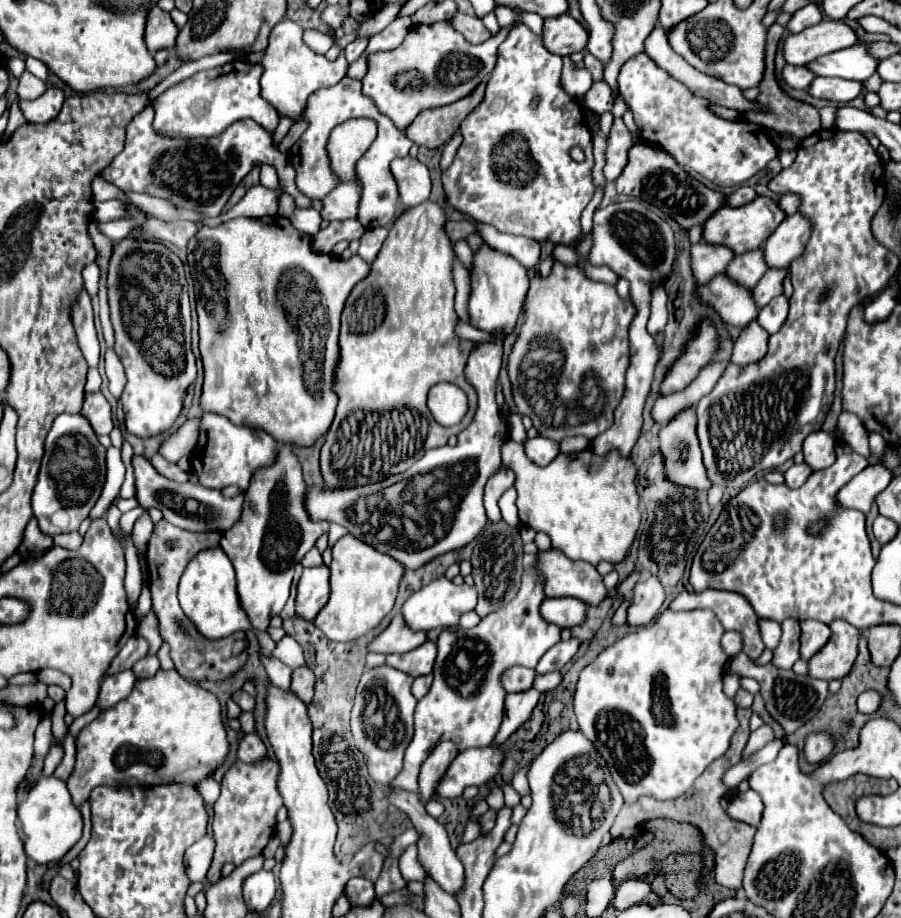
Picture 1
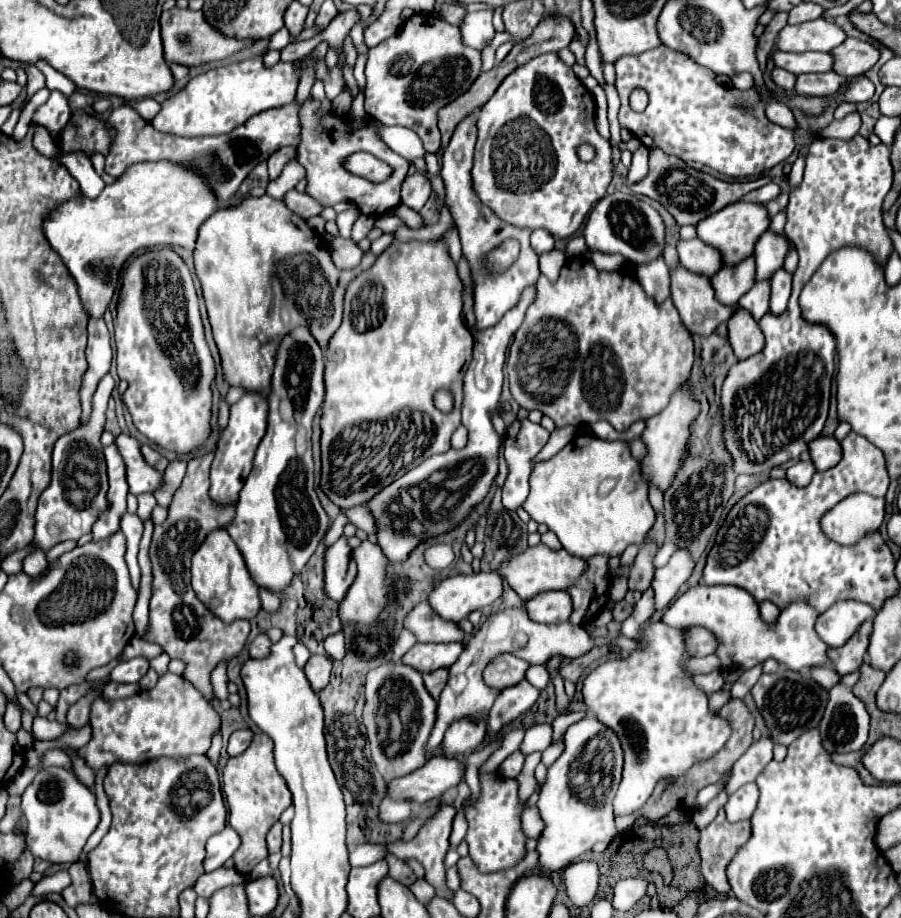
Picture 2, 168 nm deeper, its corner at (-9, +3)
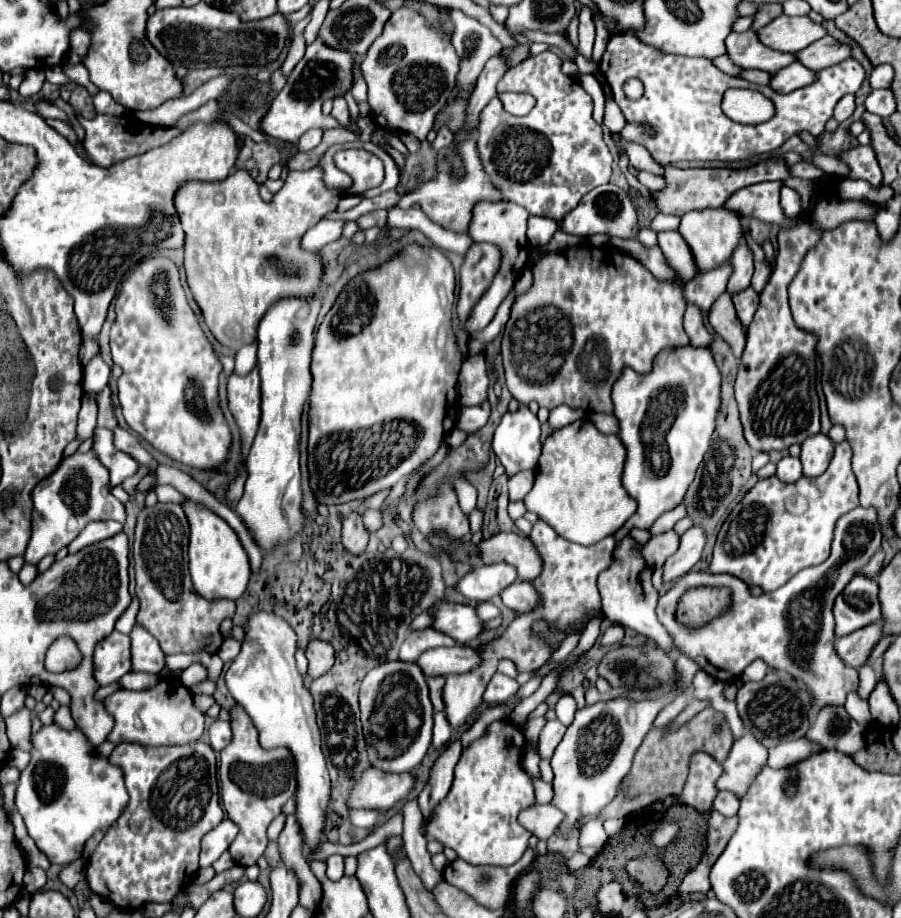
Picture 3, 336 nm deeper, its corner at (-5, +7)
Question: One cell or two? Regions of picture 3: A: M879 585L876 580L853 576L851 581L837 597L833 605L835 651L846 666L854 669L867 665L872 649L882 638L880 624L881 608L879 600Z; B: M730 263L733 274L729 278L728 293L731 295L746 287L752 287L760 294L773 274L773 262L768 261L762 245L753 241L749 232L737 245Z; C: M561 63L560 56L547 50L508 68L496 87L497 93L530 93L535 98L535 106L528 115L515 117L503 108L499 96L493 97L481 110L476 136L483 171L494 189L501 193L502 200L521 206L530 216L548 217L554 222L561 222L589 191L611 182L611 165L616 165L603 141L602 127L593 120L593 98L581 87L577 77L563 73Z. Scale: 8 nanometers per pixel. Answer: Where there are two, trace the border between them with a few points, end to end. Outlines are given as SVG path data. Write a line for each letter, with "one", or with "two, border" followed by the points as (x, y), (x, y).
A: two, border (878, 623), (871, 622), (836, 638)
B: two, border (745, 239), (753, 253), (753, 271), (750, 286)
C: one

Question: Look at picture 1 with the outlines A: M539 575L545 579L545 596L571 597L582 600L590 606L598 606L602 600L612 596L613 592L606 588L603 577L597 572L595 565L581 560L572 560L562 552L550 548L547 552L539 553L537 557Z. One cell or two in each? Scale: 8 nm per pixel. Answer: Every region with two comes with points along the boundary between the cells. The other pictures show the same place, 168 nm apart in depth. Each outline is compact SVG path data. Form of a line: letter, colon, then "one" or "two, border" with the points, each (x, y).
A: one

